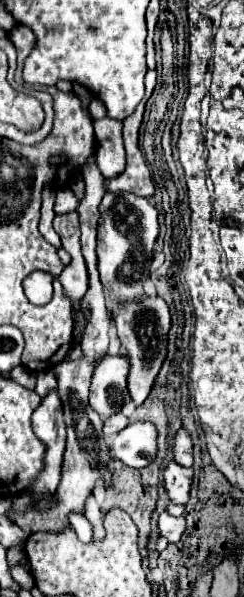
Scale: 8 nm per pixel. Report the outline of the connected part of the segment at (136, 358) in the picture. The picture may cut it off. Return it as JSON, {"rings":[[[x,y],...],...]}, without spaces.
{"rings":[[[143,298],[139,302],[115,306],[113,314],[115,314],[121,346],[123,346],[125,354],[129,354],[129,358],[131,358],[131,370],[129,370],[129,378],[127,378],[129,394],[131,394],[133,402],[139,406],[149,396],[153,380],[165,360],[171,314],[169,314],[169,308],[163,302],[163,298]]]}

